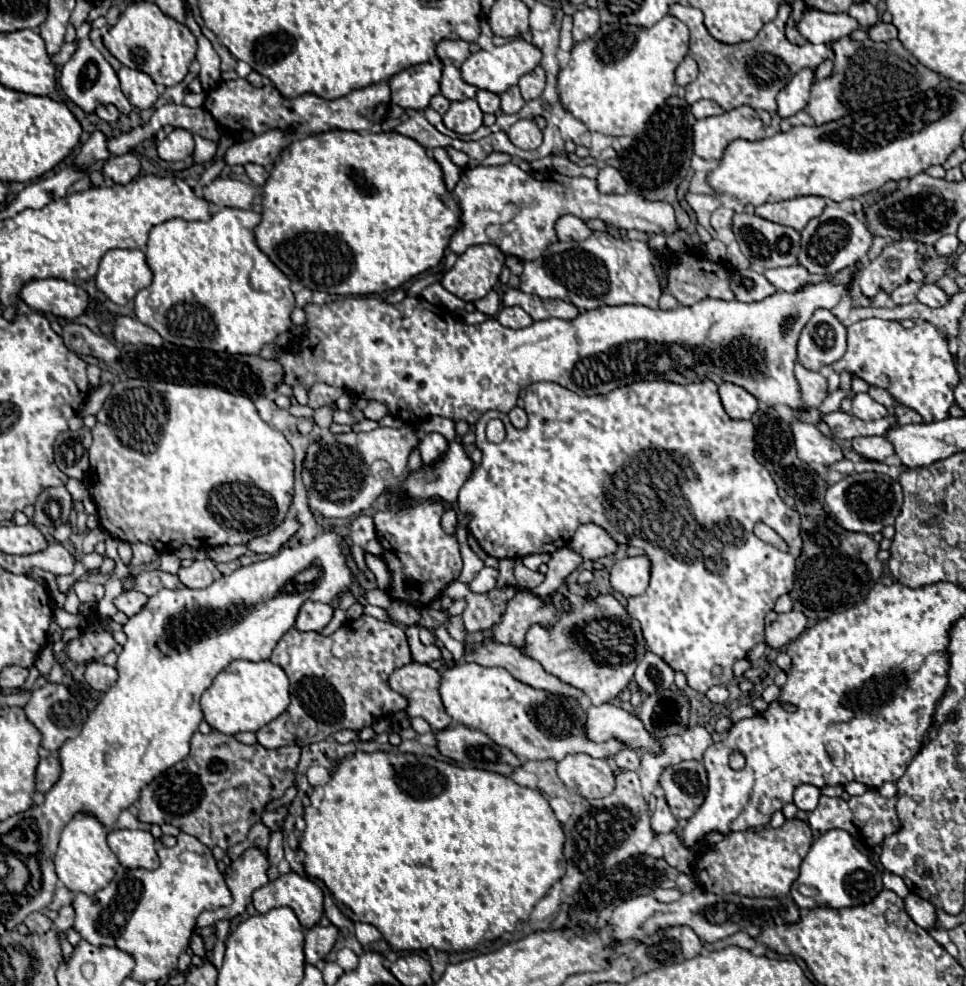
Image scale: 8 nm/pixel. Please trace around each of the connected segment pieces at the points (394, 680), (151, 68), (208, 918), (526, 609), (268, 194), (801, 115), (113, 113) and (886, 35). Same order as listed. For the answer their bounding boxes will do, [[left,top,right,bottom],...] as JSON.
[[390,662,452,730],[104,2,198,86],[196,848,268,928],[492,592,566,644],[254,129,462,296],[782,110,814,128],[96,104,120,122],[868,22,898,42]]

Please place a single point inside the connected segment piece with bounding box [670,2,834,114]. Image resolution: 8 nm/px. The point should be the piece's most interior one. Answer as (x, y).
(750, 74)

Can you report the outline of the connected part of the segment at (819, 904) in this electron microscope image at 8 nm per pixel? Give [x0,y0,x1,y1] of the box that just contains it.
[790,830,882,910]

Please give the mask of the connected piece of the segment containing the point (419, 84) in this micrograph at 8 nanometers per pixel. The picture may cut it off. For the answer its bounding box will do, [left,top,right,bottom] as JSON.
[390,60,442,110]

